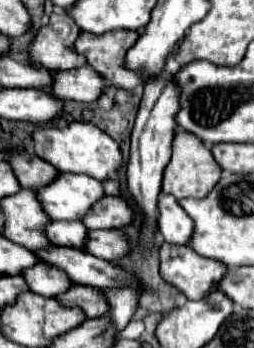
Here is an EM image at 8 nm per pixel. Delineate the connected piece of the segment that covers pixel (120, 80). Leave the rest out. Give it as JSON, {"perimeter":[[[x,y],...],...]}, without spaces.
{"perimeter":[[[114,30],[98,36],[90,36],[90,32],[80,32],[74,48],[76,52],[84,54],[86,64],[98,72],[108,84],[124,90],[134,90],[142,80],[134,76],[134,72],[126,72],[122,68],[122,56],[126,48],[134,44],[138,38],[138,31]]]}

